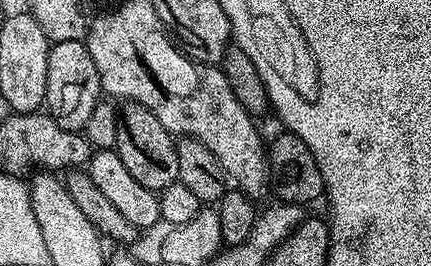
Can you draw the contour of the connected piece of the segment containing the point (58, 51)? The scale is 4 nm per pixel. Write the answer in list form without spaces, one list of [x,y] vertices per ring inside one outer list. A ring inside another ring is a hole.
[[[58,41],[49,50],[47,59],[47,91],[45,105],[50,117],[72,133],[84,130],[91,111],[102,100],[99,71],[95,71],[95,59],[84,41]]]

